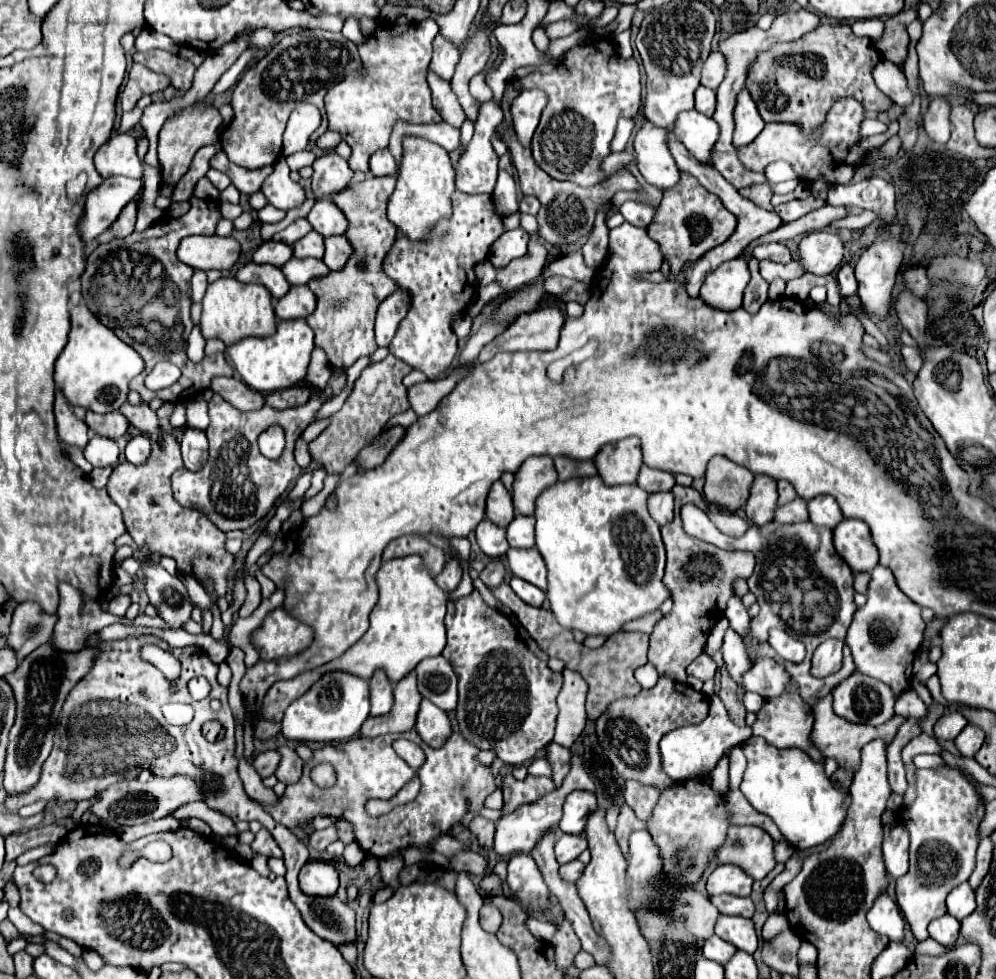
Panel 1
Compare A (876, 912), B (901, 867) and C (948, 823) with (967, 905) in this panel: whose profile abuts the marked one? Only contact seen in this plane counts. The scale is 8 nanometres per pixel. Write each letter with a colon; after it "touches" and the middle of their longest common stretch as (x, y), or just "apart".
A: apart
B: apart
C: touches (949, 892)

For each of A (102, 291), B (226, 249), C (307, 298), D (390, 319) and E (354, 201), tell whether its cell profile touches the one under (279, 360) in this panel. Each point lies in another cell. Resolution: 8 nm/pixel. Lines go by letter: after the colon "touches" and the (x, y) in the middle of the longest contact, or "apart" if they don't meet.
A: touches (232, 366)
B: apart
C: touches (292, 318)
D: apart
E: touches (312, 331)

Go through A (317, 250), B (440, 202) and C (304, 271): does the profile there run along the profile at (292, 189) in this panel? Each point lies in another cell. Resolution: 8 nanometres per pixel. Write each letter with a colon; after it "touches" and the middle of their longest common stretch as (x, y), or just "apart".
A: apart
B: apart
C: apart

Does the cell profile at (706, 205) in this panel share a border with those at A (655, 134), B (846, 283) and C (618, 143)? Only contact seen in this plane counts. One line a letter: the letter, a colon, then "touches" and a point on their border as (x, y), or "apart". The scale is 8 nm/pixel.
A: touches (675, 184)
B: apart
C: apart

